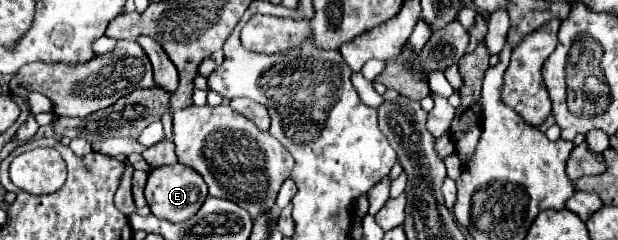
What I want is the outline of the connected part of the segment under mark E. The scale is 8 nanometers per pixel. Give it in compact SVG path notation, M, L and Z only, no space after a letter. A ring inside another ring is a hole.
M175 163L169 167L165 165L165 167L157 167L157 169L149 171L149 179L145 185L145 199L147 199L151 213L159 219L165 219L171 223L185 221L199 211L205 197L207 197L207 185L203 181L203 177L181 163Z

